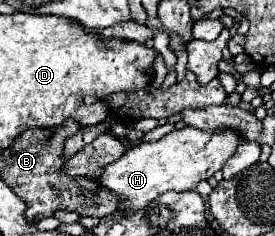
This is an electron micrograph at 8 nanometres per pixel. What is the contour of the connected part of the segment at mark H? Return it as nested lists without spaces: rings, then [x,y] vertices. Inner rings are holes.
[[[186,126],[182,130],[172,130],[158,142],[140,142],[128,148],[120,160],[108,164],[102,170],[96,182],[118,196],[118,210],[140,210],[164,192],[194,190],[200,180],[208,180],[224,166],[224,162],[234,154],[240,142],[242,138],[238,138],[238,134],[234,134],[232,130],[206,134],[202,130]]]

